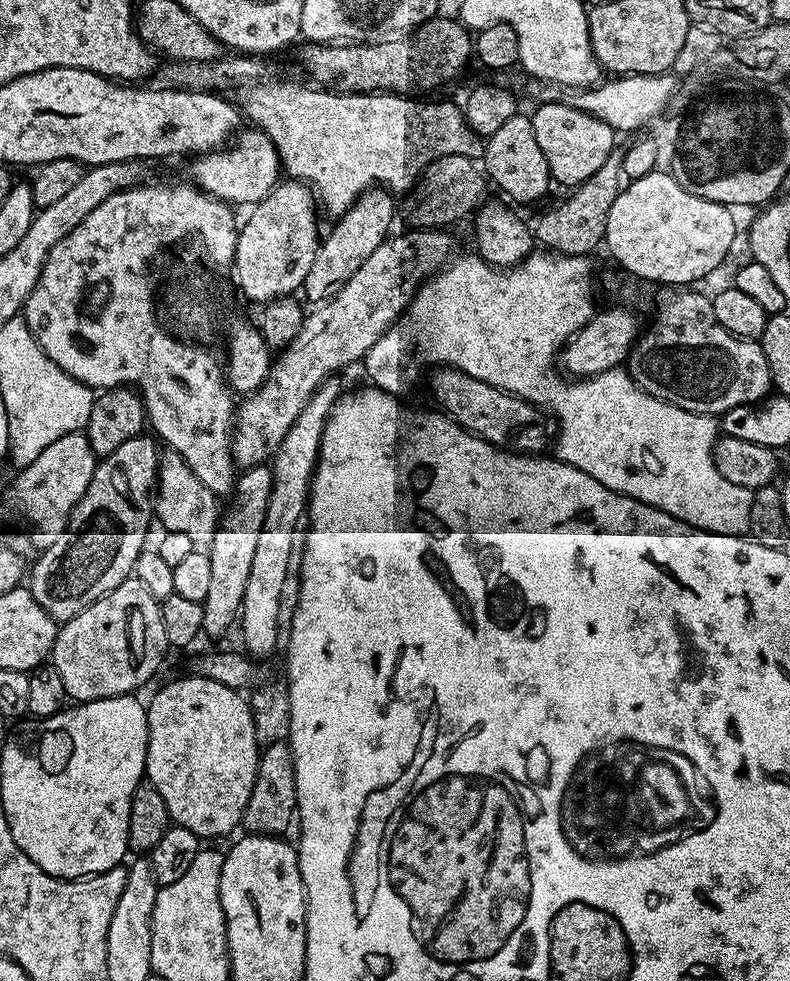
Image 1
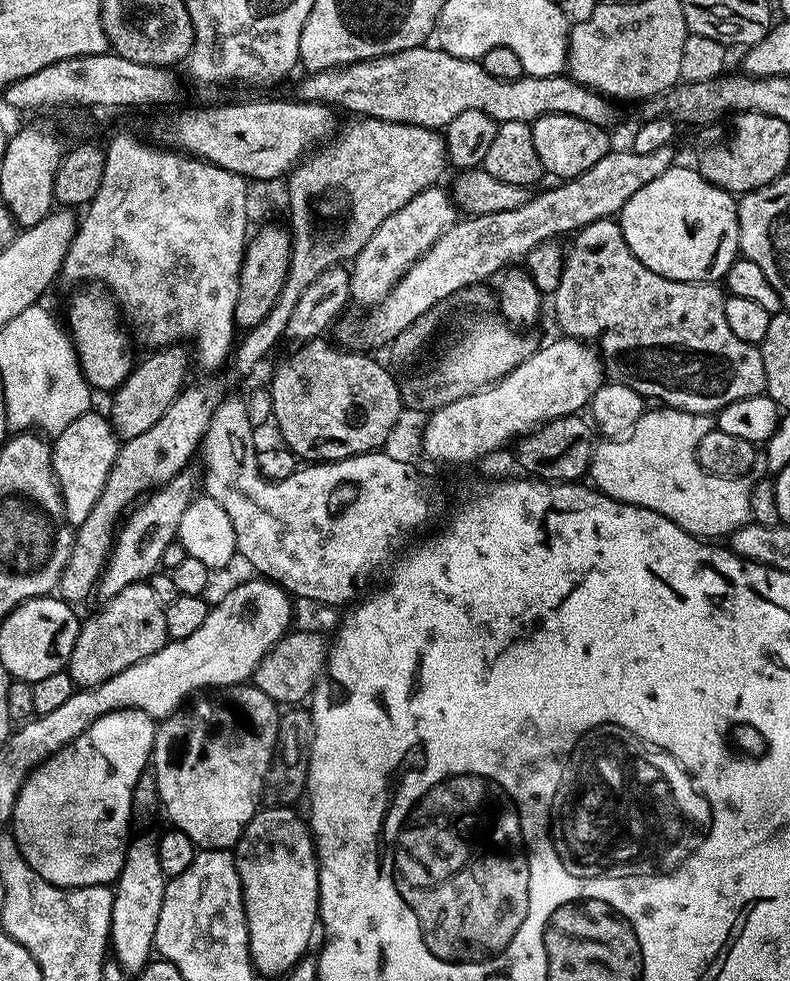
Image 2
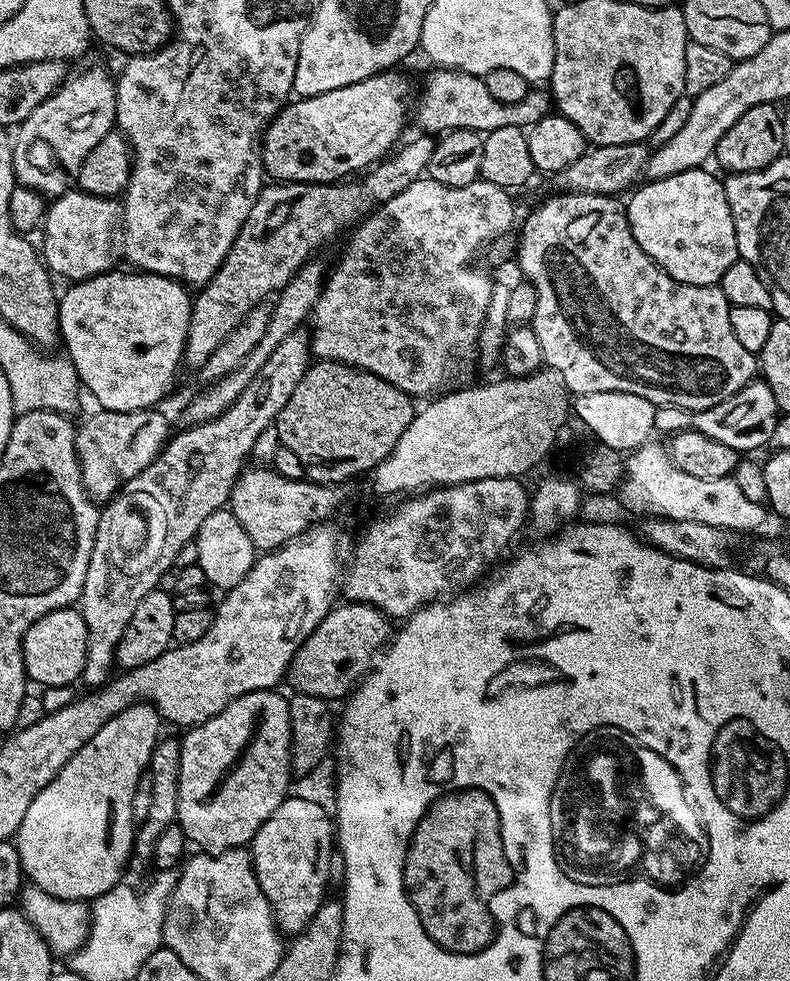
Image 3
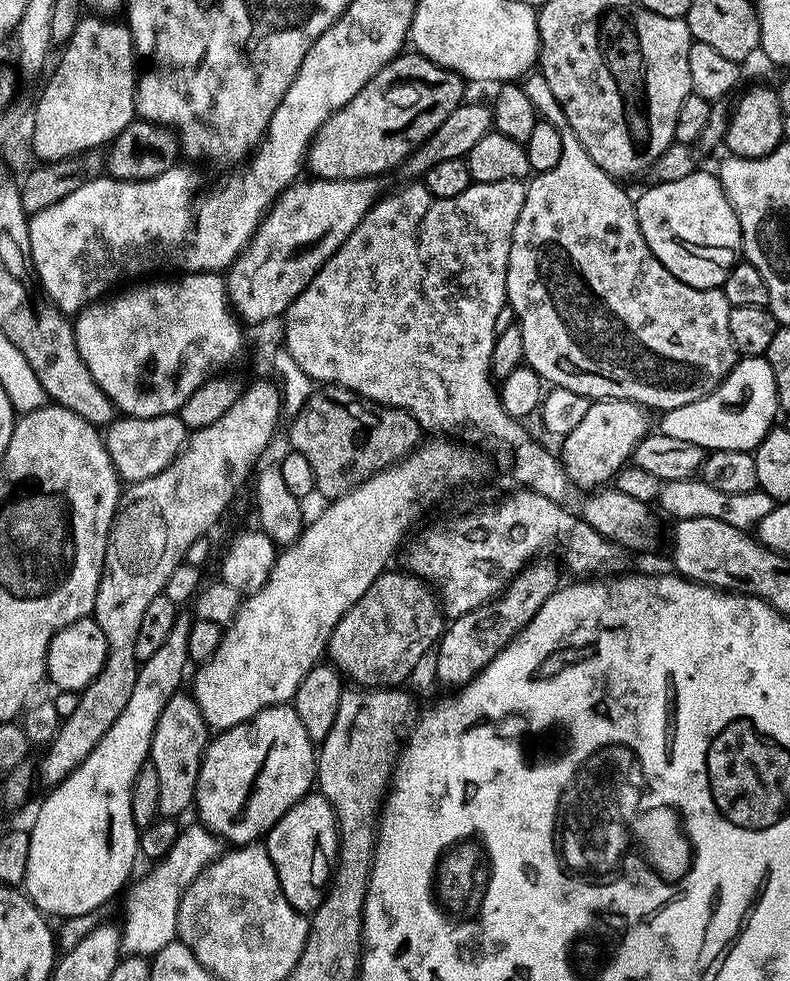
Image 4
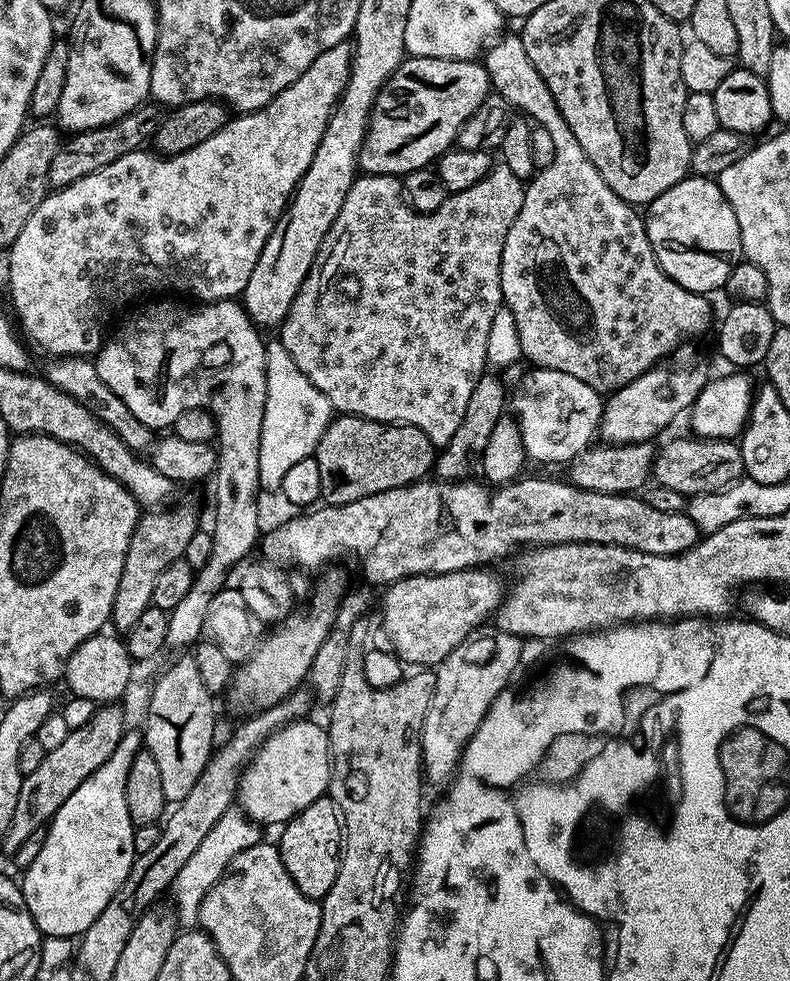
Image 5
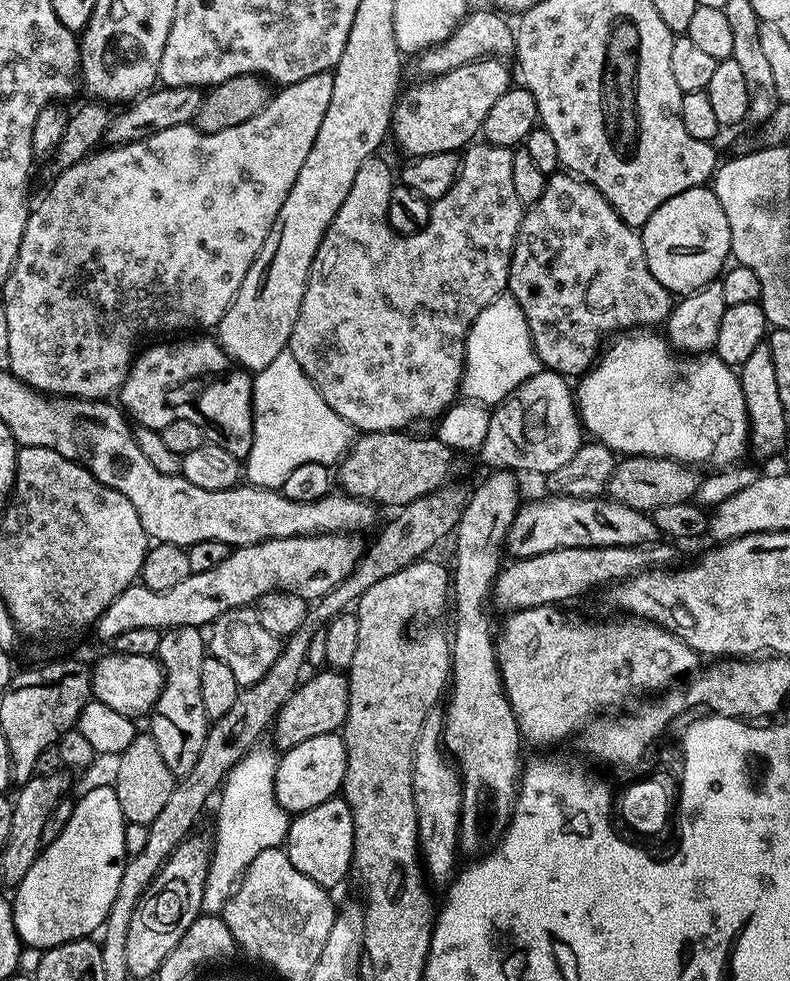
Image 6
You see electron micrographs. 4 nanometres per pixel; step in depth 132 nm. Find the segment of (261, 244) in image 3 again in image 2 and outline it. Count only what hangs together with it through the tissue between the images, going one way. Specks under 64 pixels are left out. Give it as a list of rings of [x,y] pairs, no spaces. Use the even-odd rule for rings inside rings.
[[[165,346],[148,354],[152,356],[146,357],[141,364],[139,361],[128,373],[128,377],[111,393],[112,412],[110,411],[110,423],[121,441],[138,438],[138,434],[150,430],[150,426],[154,426],[154,422],[158,422],[158,418],[162,418],[162,414],[166,414],[166,410],[170,410],[170,406],[176,400],[176,397],[180,395],[186,384],[184,379],[188,376],[188,360],[190,364],[189,353],[187,356],[182,349],[183,347],[180,346]]]

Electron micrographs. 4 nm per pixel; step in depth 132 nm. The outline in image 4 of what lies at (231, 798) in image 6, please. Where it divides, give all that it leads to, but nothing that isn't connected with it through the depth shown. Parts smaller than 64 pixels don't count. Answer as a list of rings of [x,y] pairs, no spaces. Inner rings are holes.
[[[199,822],[184,824],[178,834],[178,842],[155,865],[153,872],[148,873],[134,888],[129,887],[124,900],[124,924],[120,928],[120,946],[129,956],[151,958],[162,946],[177,939],[178,906],[182,902],[182,894],[202,874],[206,866],[210,866],[222,855],[222,841],[208,828]]]

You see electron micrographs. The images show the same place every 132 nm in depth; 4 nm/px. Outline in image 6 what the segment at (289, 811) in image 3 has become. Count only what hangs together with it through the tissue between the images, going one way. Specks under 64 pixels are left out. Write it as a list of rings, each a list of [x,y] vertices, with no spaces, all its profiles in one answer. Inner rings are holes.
[[[333,798],[299,813],[289,823],[286,851],[294,870],[302,870],[306,878],[314,878],[318,886],[332,890],[347,878],[352,868],[354,850],[354,818],[350,806],[342,798]]]

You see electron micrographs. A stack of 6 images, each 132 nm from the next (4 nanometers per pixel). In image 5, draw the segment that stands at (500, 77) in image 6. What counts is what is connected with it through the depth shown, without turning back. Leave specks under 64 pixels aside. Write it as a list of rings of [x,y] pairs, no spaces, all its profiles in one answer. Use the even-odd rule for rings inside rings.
[[[408,56],[394,70],[394,74],[382,86],[368,118],[368,129],[364,135],[364,144],[360,148],[358,168],[369,176],[398,176],[419,168],[427,168],[439,161],[445,152],[456,144],[456,135],[464,123],[482,106],[490,94],[488,72],[483,63],[476,60],[447,60],[446,58],[426,58],[425,56]]]

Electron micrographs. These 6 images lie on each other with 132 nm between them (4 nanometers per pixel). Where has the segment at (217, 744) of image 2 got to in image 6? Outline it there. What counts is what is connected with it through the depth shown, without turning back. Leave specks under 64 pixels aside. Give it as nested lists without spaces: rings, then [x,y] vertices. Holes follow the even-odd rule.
[[[331,732],[306,738],[298,746],[287,749],[276,765],[276,797],[289,814],[299,814],[322,802],[333,799],[344,787],[346,774],[346,746],[343,735]]]

